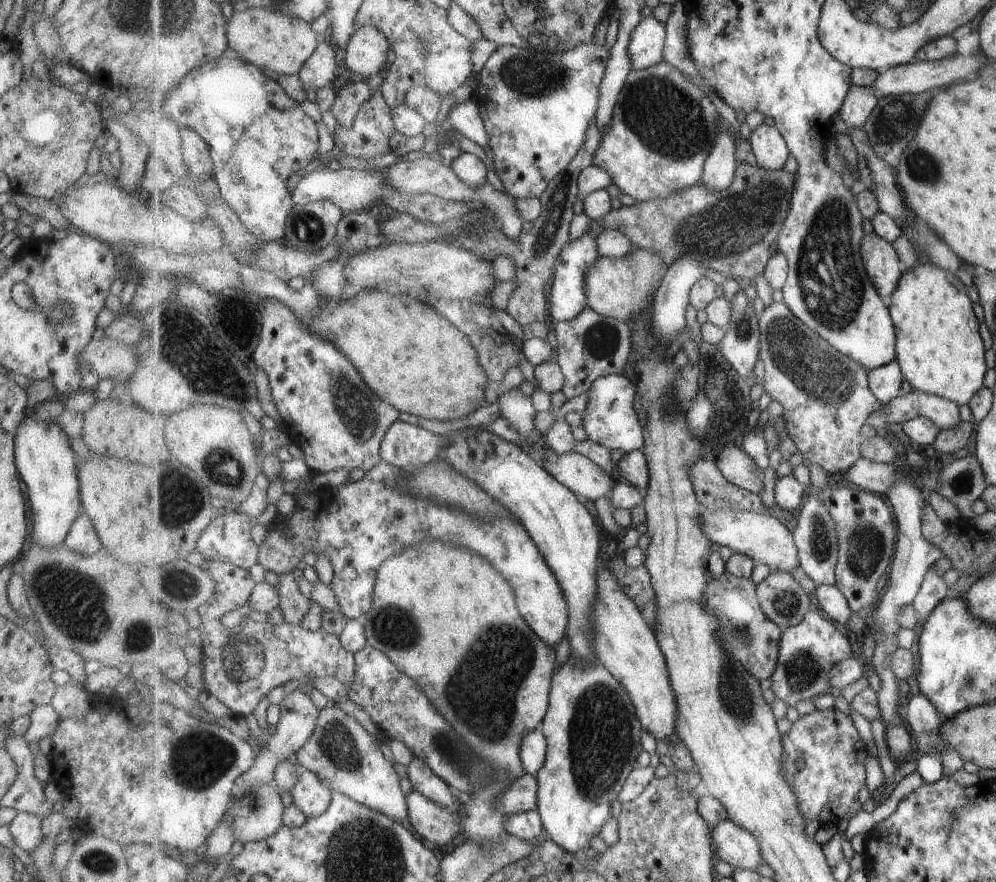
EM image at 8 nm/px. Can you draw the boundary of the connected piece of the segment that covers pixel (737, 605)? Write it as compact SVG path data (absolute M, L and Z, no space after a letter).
M729 572L720 577L711 576L706 588L706 601L708 607L720 618L722 630L719 638L724 649L733 658L739 659L759 680L771 678L778 665L784 629L765 614L758 597L758 585L753 580L739 578Z

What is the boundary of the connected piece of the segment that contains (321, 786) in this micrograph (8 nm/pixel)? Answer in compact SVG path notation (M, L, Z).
M301 769L300 779L292 788L293 802L308 816L315 818L327 812L333 790L313 771Z

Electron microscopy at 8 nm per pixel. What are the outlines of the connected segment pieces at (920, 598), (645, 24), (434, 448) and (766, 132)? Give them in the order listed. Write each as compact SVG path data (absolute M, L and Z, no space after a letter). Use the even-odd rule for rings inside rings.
M933 563L914 600L913 605L917 609L919 618L929 618L938 604L949 594L949 591L950 586L947 586L947 582L945 582L945 573L938 570Z
M652 16L643 18L632 32L629 43L632 68L640 71L663 61L665 45L666 23Z
M395 421L382 440L382 460L413 471L435 460L452 437L433 434L419 426Z
M761 123L751 131L749 140L759 166L778 171L789 160L791 151L786 138L775 125Z

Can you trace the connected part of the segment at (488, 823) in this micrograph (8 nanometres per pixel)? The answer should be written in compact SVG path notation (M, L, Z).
M423 540L421 544L409 546L409 548L407 548L405 552L401 552L399 556L395 555L383 562L378 568L376 581L373 606L371 610L362 617L366 628L368 644L386 652L389 658L399 666L407 676L415 679L415 682L418 682L419 686L423 689L423 692L431 698L431 702L435 702L435 708L455 726L455 730L465 738L472 750L475 750L477 755L489 761L496 770L495 782L482 791L473 794L473 796L464 797L463 814L461 814L464 828L464 837L462 840L475 839L481 848L486 847L487 843L492 845L493 839L501 840L503 837L509 836L506 832L505 824L507 816L503 813L499 813L494 808L494 802L498 800L498 794L502 793L502 790L506 786L509 786L515 779L522 777L526 773L520 748L526 734L540 728L542 720L546 717L548 706L550 705L552 682L558 668L557 663L555 663L555 660L557 660L555 649L549 646L532 629L532 626L521 614L516 592L512 584L503 576L501 571L498 571L493 564L480 554L473 553L472 551L465 552L465 550L461 550L461 548L455 548L455 546L451 546L451 544L443 544L443 542L439 542L439 540Z

